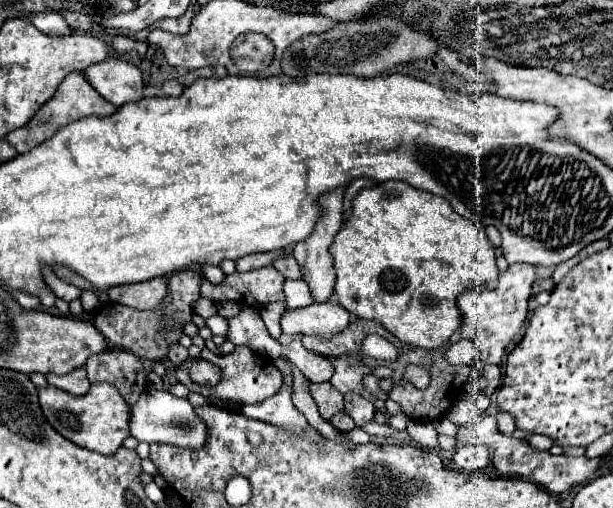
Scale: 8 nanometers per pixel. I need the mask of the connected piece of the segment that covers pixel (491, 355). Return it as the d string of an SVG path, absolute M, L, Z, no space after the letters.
M512 263L512 265L508 265L506 271L500 273L496 289L474 287L474 289L468 289L462 295L458 295L456 303L462 313L462 325L450 337L448 343L454 343L462 337L468 337L478 347L482 363L500 365L504 361L504 355L510 349L510 341L518 341L522 337L522 333L526 331L528 301L530 301L534 281L536 281L536 267L534 265Z

